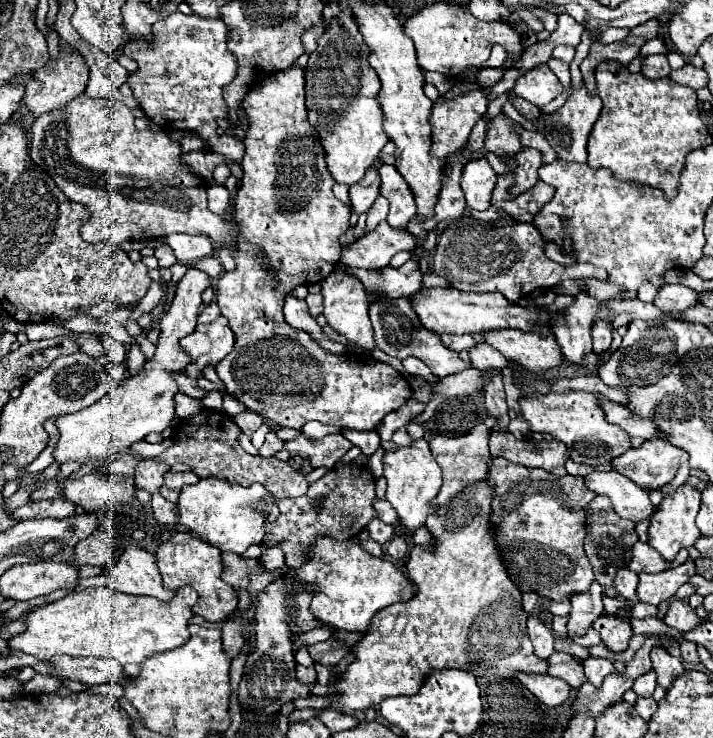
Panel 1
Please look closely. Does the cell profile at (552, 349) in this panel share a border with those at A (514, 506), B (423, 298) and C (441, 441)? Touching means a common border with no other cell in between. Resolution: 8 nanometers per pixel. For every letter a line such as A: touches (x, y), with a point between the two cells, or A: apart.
A: apart
B: touches (519, 331)
C: apart

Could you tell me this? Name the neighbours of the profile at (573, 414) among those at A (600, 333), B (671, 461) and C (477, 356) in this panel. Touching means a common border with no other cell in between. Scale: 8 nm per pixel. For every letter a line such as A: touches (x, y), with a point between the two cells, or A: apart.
A: apart
B: touches (622, 453)
C: apart

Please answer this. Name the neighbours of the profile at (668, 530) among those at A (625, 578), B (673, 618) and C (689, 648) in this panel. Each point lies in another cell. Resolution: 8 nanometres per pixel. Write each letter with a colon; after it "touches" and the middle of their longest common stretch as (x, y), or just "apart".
A: apart
B: apart
C: apart

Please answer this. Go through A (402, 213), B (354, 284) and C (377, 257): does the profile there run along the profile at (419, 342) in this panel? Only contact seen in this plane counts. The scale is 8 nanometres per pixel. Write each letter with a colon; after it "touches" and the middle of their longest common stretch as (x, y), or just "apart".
A: apart
B: touches (370, 319)
C: apart

